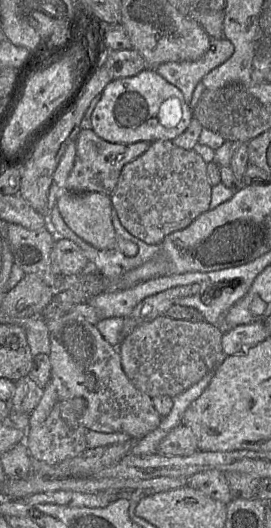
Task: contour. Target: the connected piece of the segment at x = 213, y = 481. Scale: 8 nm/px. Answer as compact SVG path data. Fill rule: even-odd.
M210 469L197 472L187 478L186 485L228 505L232 501L227 474Z

